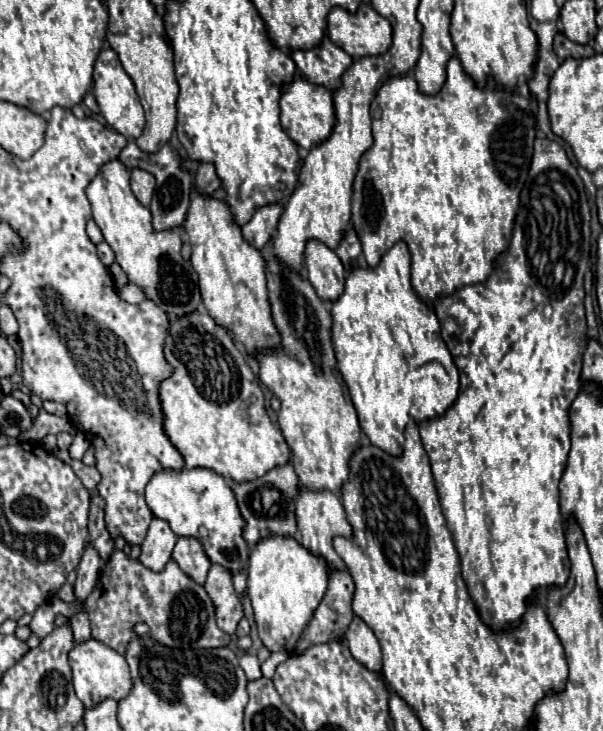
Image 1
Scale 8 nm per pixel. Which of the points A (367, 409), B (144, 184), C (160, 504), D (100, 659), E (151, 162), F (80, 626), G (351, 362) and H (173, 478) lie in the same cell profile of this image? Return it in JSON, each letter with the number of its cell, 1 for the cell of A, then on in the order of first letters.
{"A":1,"B":2,"C":3,"D":4,"E":5,"F":6,"G":1,"H":3}

